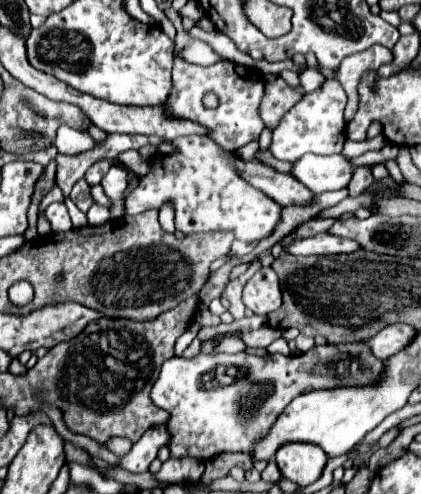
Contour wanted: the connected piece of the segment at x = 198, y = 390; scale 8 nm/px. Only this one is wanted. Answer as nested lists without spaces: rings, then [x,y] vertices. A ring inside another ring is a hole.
[[[340,343],[340,345],[316,345],[314,349],[296,355],[266,355],[256,357],[248,353],[216,353],[216,355],[198,355],[192,359],[174,357],[162,365],[160,377],[150,391],[150,399],[156,407],[166,409],[170,413],[170,421],[166,423],[172,439],[168,449],[172,457],[198,457],[208,459],[226,451],[252,451],[252,441],[260,439],[268,433],[268,425],[276,421],[282,409],[298,395],[308,393],[312,389],[334,389],[334,387],[368,387],[380,379],[384,371],[384,361],[372,355],[368,343]]]

